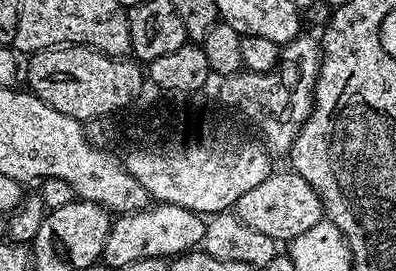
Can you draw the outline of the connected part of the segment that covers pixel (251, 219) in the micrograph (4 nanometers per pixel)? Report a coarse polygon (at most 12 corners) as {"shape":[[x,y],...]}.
{"shape":[[286,169],[239,197],[251,229],[288,241],[322,222],[323,206]]}

